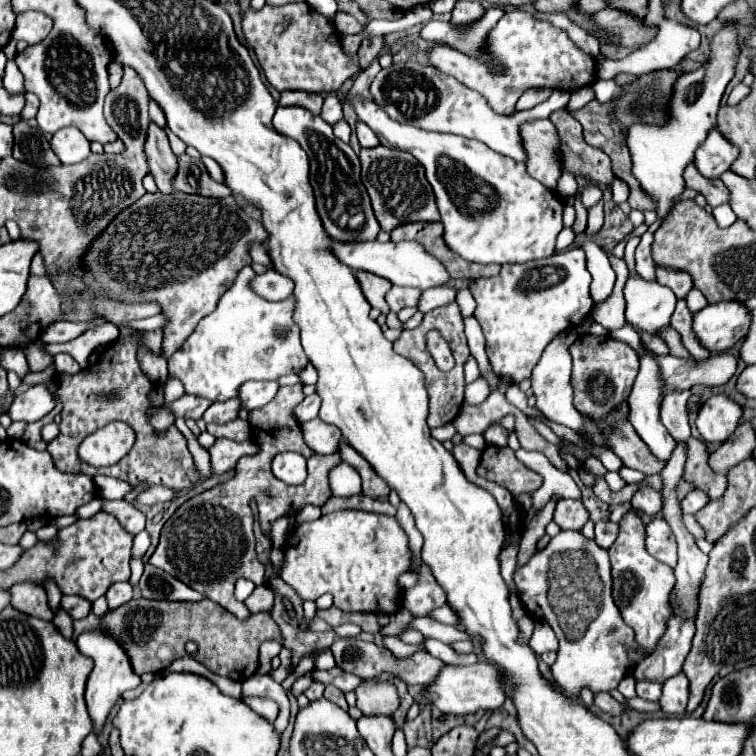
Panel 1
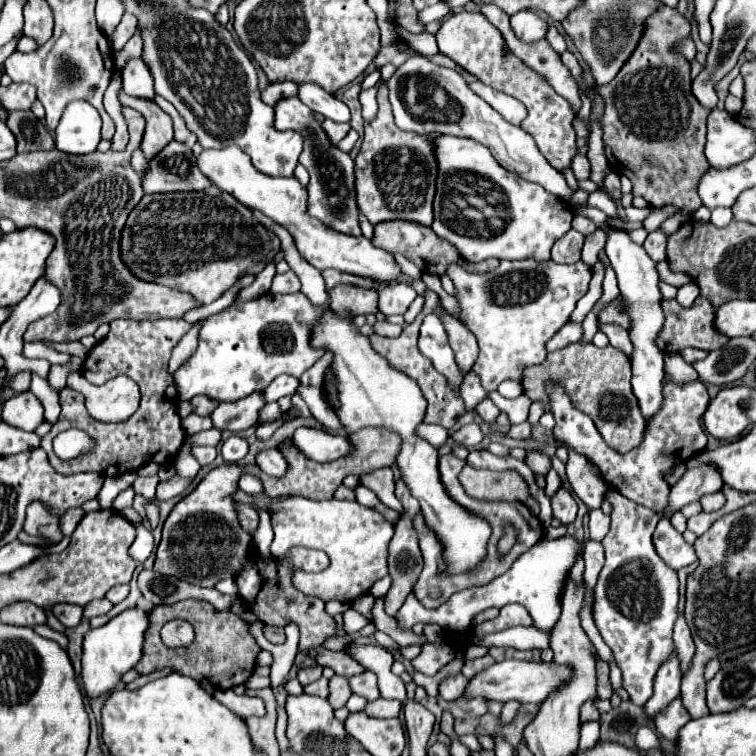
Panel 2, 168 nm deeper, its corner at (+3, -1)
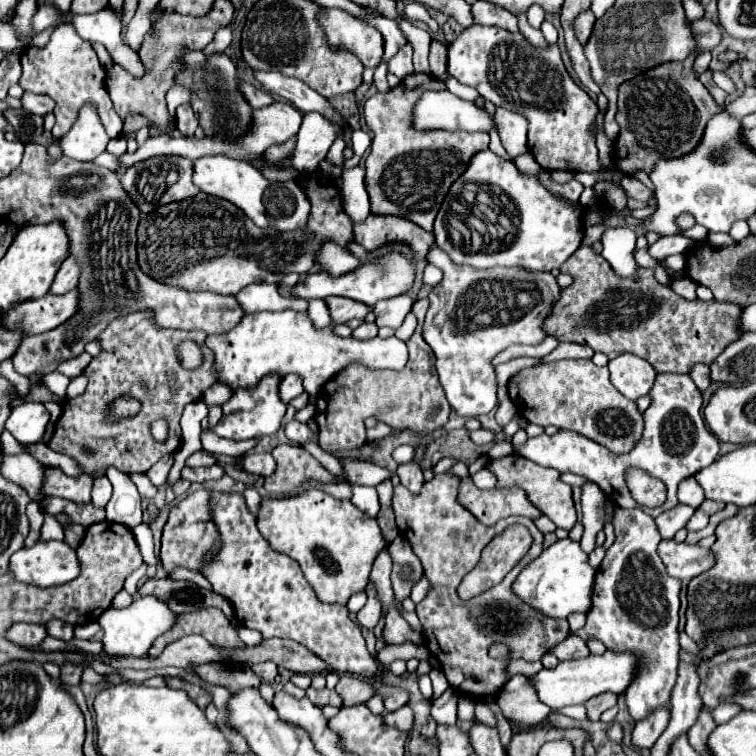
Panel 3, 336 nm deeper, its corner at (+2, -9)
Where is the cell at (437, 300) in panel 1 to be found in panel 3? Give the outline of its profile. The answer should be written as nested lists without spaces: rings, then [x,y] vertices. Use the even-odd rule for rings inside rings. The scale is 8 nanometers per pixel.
[[[409,313],[407,315],[407,319],[405,319],[405,323],[395,331],[395,337],[397,339],[401,339],[401,341],[409,341],[409,337],[413,335],[413,331],[415,331],[415,327],[417,327],[417,323],[415,323],[417,319],[415,319],[415,315],[413,313]]]

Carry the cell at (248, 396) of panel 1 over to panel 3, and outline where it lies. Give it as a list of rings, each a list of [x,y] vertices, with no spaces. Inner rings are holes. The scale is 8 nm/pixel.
[[[289,373],[283,381],[281,381],[281,401],[289,403],[291,399],[295,399],[297,395],[303,393],[303,379],[295,373]]]

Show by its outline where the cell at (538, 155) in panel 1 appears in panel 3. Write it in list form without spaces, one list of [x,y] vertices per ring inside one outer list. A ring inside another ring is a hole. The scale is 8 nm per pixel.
[[[473,25],[449,45],[449,75],[453,75],[459,83],[477,89],[479,95],[495,107],[521,113],[529,123],[531,155],[543,169],[563,169],[571,173],[597,173],[607,169],[613,173],[609,183],[617,185],[625,177],[617,163],[611,161],[609,167],[603,167],[599,161],[599,151],[591,133],[599,107],[567,73],[557,43],[539,49],[533,47],[523,33]]]

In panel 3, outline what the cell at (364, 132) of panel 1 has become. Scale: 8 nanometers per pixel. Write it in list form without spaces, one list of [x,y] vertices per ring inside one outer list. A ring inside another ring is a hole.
[[[381,61],[379,65],[377,65],[377,69],[375,69],[375,87],[379,89],[379,91],[389,91],[389,85],[387,85],[387,67],[389,67],[389,63],[387,61]]]

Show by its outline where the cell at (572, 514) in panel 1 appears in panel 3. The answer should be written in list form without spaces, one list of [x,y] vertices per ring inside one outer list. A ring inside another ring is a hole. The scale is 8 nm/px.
[[[517,453],[505,455],[501,459],[491,459],[487,463],[487,469],[497,477],[497,489],[505,489],[505,487],[521,487],[527,493],[527,487],[533,487],[533,491],[529,493],[529,501],[543,513],[547,515],[557,527],[561,529],[571,529],[577,521],[577,513],[575,513],[575,505],[573,505],[573,493],[571,487],[565,485],[559,479],[559,473],[547,467],[541,467]]]

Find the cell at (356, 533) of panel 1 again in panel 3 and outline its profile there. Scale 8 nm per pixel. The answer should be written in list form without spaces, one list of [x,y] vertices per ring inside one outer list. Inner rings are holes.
[[[309,489],[293,497],[261,497],[261,507],[257,515],[259,531],[261,535],[271,543],[273,549],[293,557],[301,569],[305,579],[313,585],[317,591],[317,597],[323,603],[339,603],[345,605],[349,597],[357,591],[365,589],[365,583],[369,581],[369,573],[373,567],[375,557],[385,547],[385,539],[381,535],[381,529],[377,521],[363,511],[359,511],[351,501],[339,501],[325,491]]]

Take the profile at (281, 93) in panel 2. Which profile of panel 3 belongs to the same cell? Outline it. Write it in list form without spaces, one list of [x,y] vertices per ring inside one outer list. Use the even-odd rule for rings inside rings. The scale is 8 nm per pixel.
[[[245,81],[239,83],[239,91],[241,91],[241,95],[245,97],[245,101],[247,101],[253,109],[257,109],[257,107],[267,107],[269,103],[273,103],[273,99],[271,99],[269,93],[265,93],[265,91],[261,91],[261,89],[245,83]]]

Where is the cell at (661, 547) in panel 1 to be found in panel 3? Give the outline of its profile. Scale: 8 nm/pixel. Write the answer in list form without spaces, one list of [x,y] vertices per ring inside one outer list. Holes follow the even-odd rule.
[[[665,539],[659,543],[659,557],[667,567],[667,573],[679,581],[689,581],[715,565],[715,555],[711,549],[677,543],[675,539]]]

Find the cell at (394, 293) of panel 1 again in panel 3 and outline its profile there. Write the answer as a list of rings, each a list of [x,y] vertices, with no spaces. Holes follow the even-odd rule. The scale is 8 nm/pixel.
[[[409,295],[379,301],[375,305],[375,315],[377,315],[375,323],[377,323],[377,327],[391,327],[391,329],[401,327],[407,313],[411,311],[411,305],[413,305],[413,299]]]

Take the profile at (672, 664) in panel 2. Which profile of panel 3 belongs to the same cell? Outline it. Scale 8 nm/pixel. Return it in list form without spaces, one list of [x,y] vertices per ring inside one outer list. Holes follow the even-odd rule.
[[[665,707],[665,711],[653,711],[649,719],[643,719],[641,723],[635,725],[633,739],[631,739],[633,747],[651,749],[659,739],[659,735],[665,731],[667,723],[669,723],[669,707]]]

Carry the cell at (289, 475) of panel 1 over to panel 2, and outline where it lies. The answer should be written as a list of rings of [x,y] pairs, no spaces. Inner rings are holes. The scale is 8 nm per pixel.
[[[278,449],[260,451],[256,455],[256,463],[266,475],[272,475],[272,477],[284,477],[288,471],[288,461]]]

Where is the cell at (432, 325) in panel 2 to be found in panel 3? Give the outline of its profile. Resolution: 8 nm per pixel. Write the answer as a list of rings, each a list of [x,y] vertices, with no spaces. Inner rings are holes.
[[[439,247],[429,249],[427,261],[443,271],[443,281],[429,293],[429,311],[423,325],[423,337],[435,353],[439,383],[457,415],[489,413],[499,403],[491,359],[513,343],[539,345],[545,339],[541,323],[561,287],[551,273],[533,273],[521,267],[473,269],[455,265]]]

